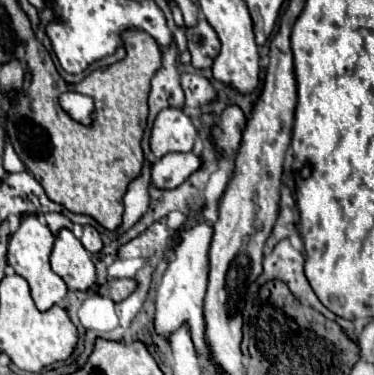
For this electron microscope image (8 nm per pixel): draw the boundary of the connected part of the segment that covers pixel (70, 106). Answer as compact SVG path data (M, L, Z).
M62 93L60 105L74 121L90 125L90 121L92 121L90 115L94 111L94 101L90 97L84 97L84 95L78 95L78 93Z

